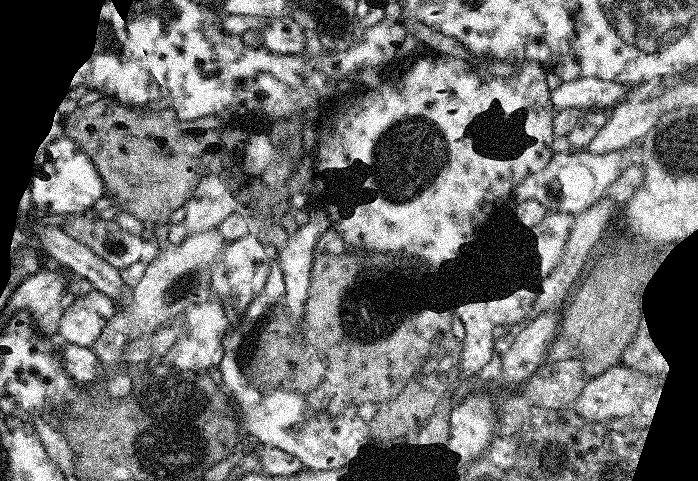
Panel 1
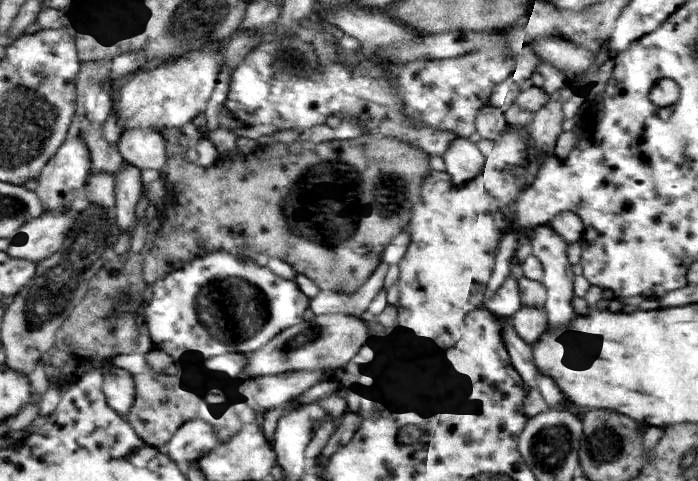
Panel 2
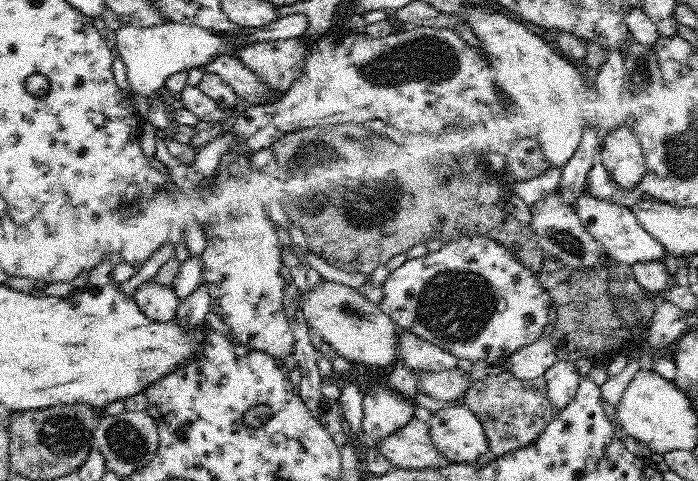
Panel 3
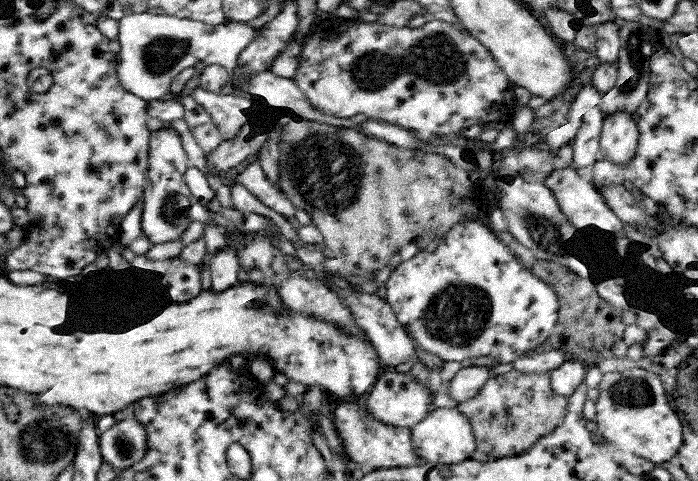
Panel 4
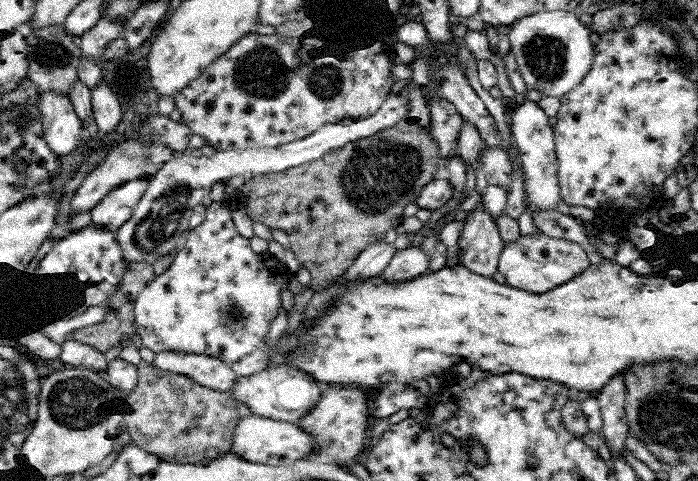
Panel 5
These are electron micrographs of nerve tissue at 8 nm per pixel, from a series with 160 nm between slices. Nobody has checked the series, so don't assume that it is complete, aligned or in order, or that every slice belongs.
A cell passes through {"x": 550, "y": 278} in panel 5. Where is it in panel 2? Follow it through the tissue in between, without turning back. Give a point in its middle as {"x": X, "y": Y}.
{"x": 529, "y": 322}

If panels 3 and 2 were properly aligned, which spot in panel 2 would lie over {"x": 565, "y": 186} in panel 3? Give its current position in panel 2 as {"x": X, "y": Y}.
{"x": 128, "y": 179}

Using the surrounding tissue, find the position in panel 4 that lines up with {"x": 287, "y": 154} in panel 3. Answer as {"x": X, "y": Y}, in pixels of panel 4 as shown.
{"x": 291, "y": 148}

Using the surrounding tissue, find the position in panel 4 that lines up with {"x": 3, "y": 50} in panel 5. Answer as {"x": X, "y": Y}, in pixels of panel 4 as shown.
{"x": 692, "y": 22}

